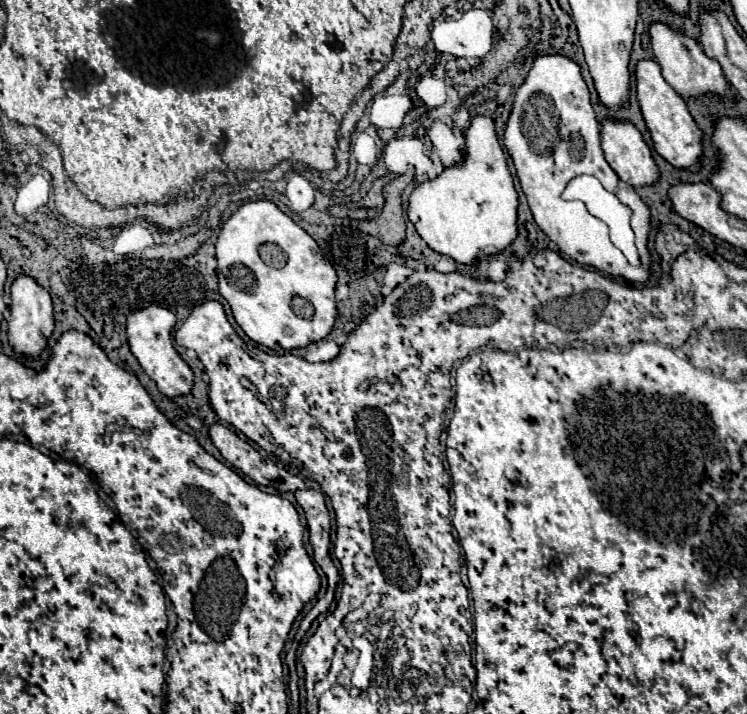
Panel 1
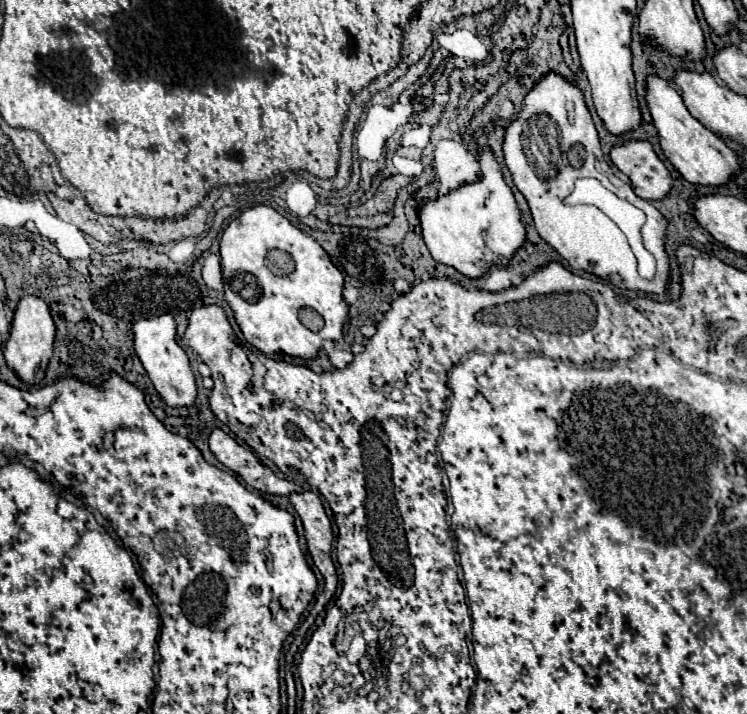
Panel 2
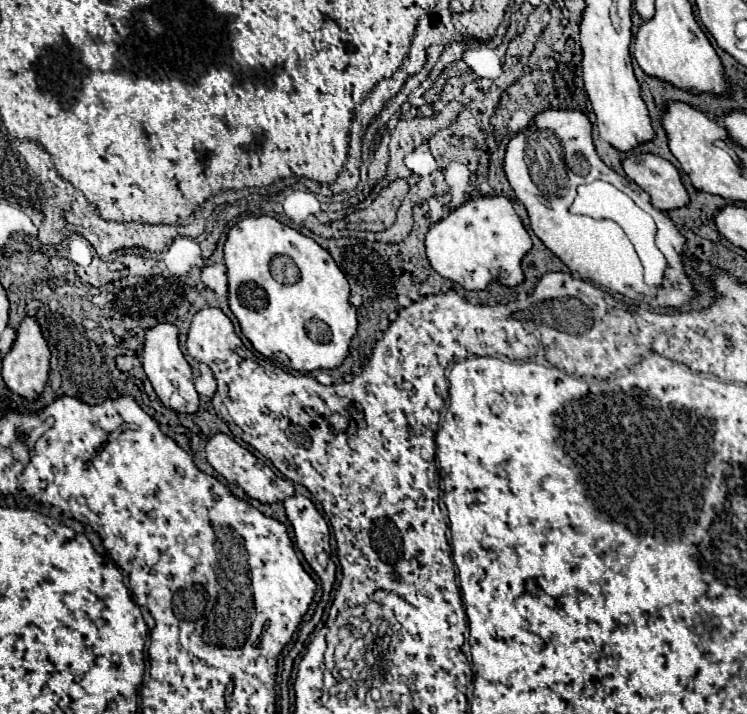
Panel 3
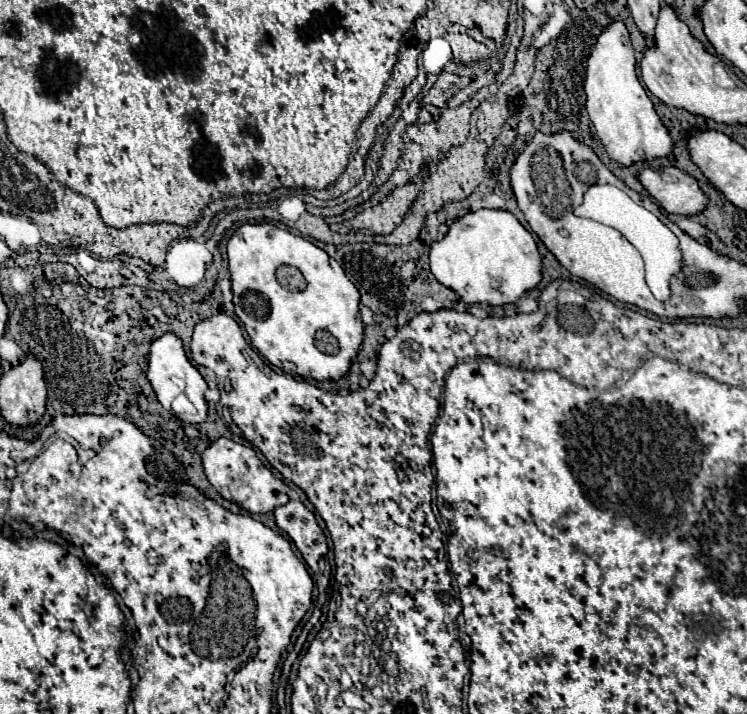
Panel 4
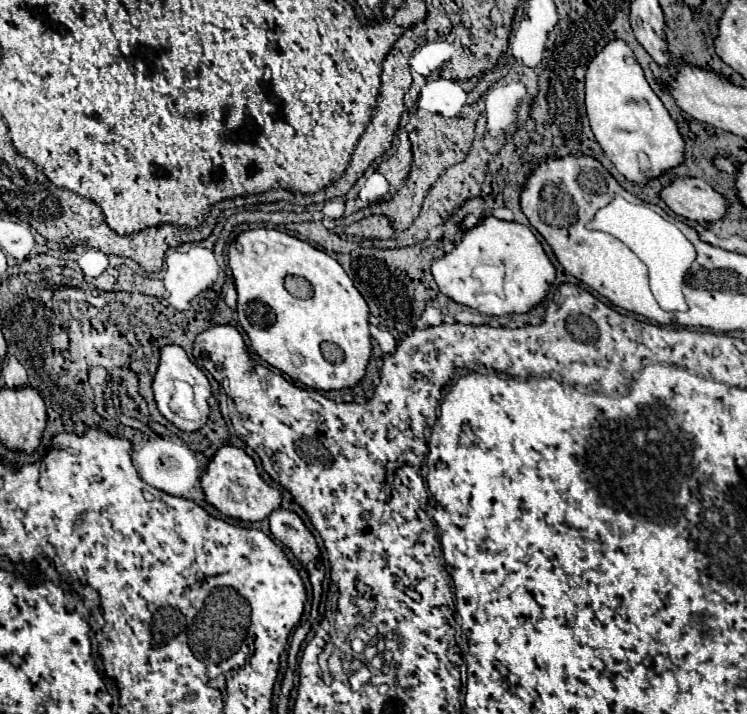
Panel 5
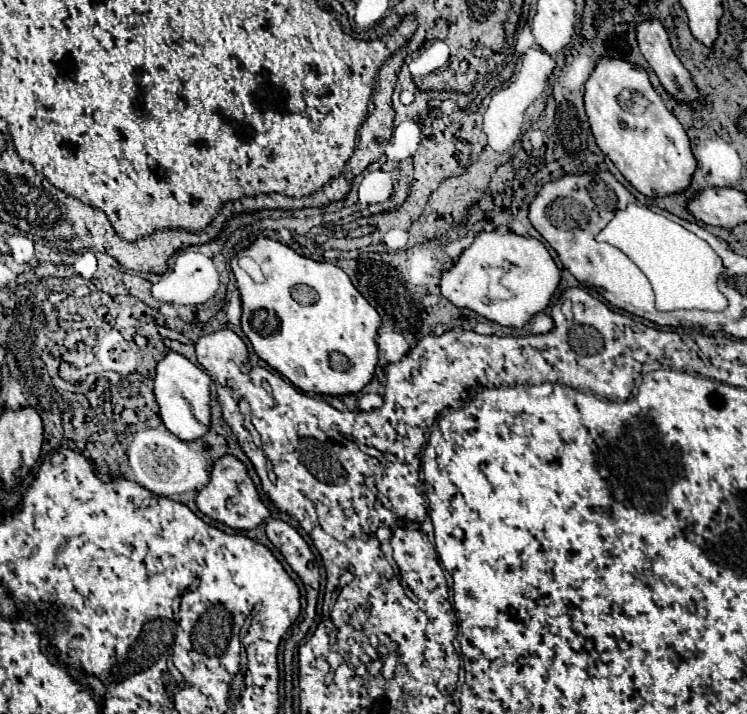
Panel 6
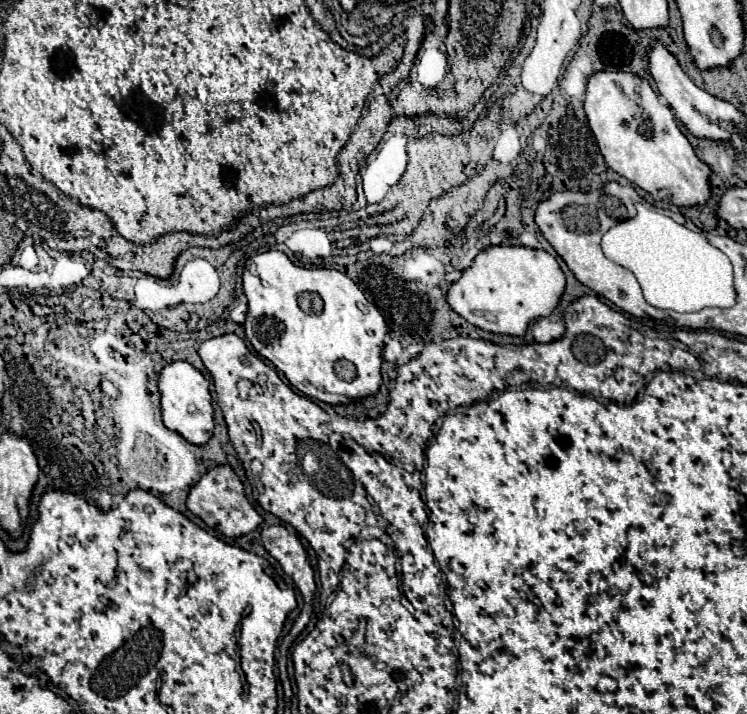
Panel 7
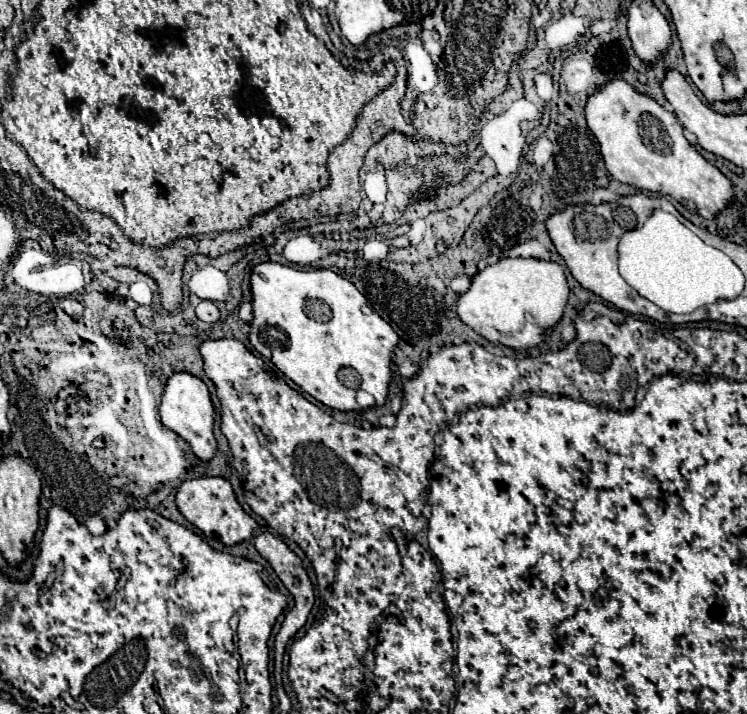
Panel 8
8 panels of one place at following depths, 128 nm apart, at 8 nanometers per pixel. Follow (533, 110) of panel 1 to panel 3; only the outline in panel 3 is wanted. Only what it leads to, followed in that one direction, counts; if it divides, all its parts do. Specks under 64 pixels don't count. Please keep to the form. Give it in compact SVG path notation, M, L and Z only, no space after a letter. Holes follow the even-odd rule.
M544 110L536 116L534 124L530 124L524 132L518 132L506 148L506 160L504 160L504 172L508 176L508 182L516 194L516 198L526 206L526 212L530 216L530 226L534 234L544 242L548 250L554 252L568 268L570 272L576 272L582 280L590 280L602 288L608 288L610 292L618 292L622 296L628 296L632 300L640 300L650 304L652 308L682 308L686 306L694 296L692 280L684 272L682 266L682 254L686 246L686 238L680 234L680 230L672 224L672 220L658 208L650 204L648 194L642 198L642 188L616 174L612 168L608 168L596 154L592 144L592 126L584 112L580 110ZM568 144L568 156L574 156L578 164L566 164L566 148L560 148ZM594 180L606 180L626 192L642 210L646 210L650 216L654 216L658 224L658 248L668 258L668 270L664 274L664 282L660 286L646 286L643 278L643 268L633 248L632 242L624 233L624 230L612 222L612 220L594 220L590 216L570 214L568 208L576 198L576 188L586 182Z

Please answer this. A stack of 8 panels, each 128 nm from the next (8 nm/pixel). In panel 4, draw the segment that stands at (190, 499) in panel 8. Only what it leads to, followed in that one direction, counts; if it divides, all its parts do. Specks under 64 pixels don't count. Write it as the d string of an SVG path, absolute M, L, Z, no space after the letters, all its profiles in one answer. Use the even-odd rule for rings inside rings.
M218 438L206 448L206 452L202 454L202 462L204 474L208 482L218 490L218 494L224 500L236 502L250 514L266 514L272 512L276 506L288 502L288 486L262 464L262 460L250 446L236 444L228 438Z

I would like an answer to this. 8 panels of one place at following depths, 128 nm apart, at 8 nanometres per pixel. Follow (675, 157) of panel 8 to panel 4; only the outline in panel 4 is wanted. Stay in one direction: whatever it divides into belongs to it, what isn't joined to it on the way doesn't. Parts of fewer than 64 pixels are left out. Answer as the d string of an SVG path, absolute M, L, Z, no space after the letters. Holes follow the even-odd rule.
M620 20L612 22L600 34L588 58L584 92L586 92L586 110L590 122L596 128L598 140L604 144L608 156L620 168L628 168L640 160L666 158L672 154L674 140L668 128L662 124L660 116L656 114L652 100L648 98L644 86L636 76L634 48L630 46L628 30Z

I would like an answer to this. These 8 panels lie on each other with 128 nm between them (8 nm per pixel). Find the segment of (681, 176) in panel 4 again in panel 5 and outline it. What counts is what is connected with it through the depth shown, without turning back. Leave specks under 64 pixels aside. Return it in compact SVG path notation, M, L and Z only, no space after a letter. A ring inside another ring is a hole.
M676 178L660 196L678 216L696 222L722 220L728 208L726 198L700 178Z

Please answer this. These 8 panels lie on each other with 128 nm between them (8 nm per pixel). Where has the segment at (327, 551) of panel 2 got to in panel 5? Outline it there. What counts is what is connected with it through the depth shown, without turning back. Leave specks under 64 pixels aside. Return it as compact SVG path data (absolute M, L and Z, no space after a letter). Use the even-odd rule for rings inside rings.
M278 508L270 514L270 532L276 540L280 540L286 548L292 550L292 554L300 560L300 564L306 568L310 584L312 584L312 604L320 604L322 594L322 580L324 580L324 564L320 560L320 548L316 544L316 538L308 532L304 522L298 514L290 510Z

